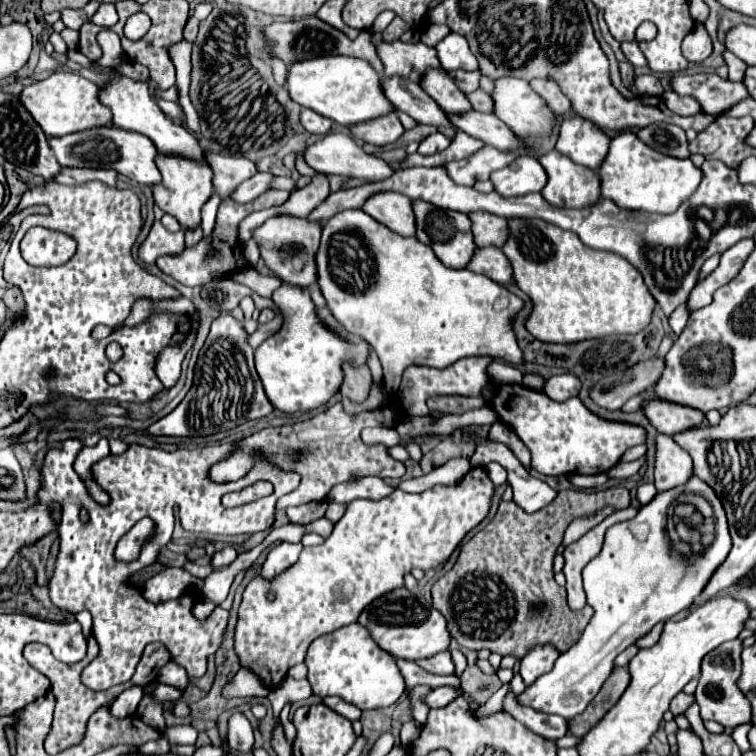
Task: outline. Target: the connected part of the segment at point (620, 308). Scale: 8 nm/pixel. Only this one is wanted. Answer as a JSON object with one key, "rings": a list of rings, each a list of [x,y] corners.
{"rings":[[[508,219],[508,239],[502,245],[502,253],[512,265],[514,283],[532,299],[532,313],[526,319],[526,329],[532,337],[548,343],[576,343],[592,337],[606,337],[614,333],[634,335],[642,331],[652,317],[656,307],[654,297],[644,289],[644,281],[636,267],[632,267],[624,257],[610,251],[596,251],[586,247],[576,233],[568,233],[542,219]]]}

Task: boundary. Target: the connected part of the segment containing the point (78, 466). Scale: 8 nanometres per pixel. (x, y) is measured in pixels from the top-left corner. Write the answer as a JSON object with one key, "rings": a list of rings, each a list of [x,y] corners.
{"rings":[[[101,438],[96,447],[84,447],[84,449],[80,449],[80,453],[78,453],[76,461],[74,461],[76,473],[90,483],[90,469],[92,469],[92,465],[96,461],[104,459],[106,455],[110,455],[110,447],[108,447],[108,439],[106,438]]]}

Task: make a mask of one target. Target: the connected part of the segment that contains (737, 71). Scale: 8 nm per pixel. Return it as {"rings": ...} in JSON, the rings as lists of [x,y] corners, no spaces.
{"rings":[[[724,51],[724,53],[722,53],[722,57],[724,57],[724,61],[726,61],[728,69],[730,69],[728,79],[730,79],[730,81],[740,81],[740,77],[744,77],[746,63],[744,63],[744,61],[740,61],[740,59],[738,59],[734,53],[730,53],[730,51]]]}

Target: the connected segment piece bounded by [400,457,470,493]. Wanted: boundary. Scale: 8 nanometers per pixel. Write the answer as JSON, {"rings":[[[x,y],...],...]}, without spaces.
{"rings":[[[462,457],[460,459],[450,459],[448,463],[444,463],[442,467],[436,467],[428,475],[422,475],[418,479],[402,481],[400,489],[408,491],[408,493],[422,493],[422,491],[432,489],[436,485],[450,487],[450,485],[460,483],[464,479],[464,475],[468,473],[468,469],[470,469],[470,461],[468,459],[462,459]]]}

